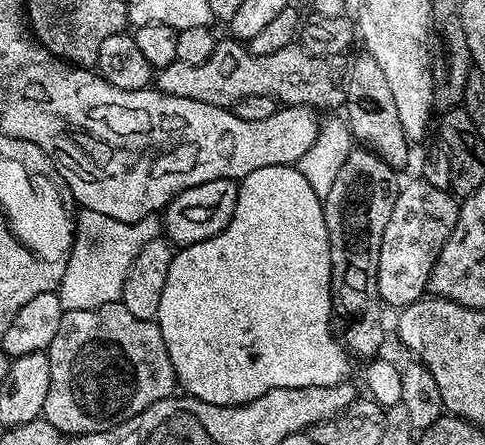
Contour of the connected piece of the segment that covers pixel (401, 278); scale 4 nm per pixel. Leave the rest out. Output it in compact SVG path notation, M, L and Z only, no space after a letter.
M423 179L415 180L409 185L399 186L394 211L390 211L386 231L382 231L382 243L376 250L374 262L374 287L380 292L380 301L385 306L393 305L396 311L413 305L425 296L434 263L450 239L460 214L457 198L449 190L430 187L430 183Z

